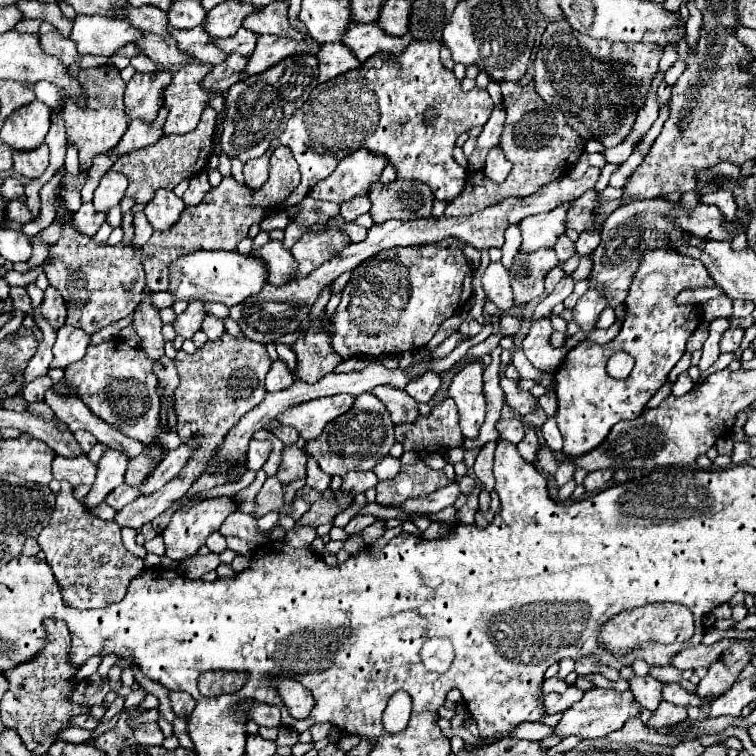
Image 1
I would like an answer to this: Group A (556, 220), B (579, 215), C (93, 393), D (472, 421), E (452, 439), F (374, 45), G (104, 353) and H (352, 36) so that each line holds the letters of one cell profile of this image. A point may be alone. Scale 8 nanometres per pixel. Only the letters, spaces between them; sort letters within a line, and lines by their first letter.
A
B
C G
D
E
F H

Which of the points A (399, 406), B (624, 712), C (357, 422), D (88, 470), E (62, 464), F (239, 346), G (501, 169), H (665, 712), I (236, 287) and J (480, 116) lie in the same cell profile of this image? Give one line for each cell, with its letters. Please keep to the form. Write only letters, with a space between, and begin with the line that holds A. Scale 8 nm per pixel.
A
B
C
D E
F
G
H
I
J

